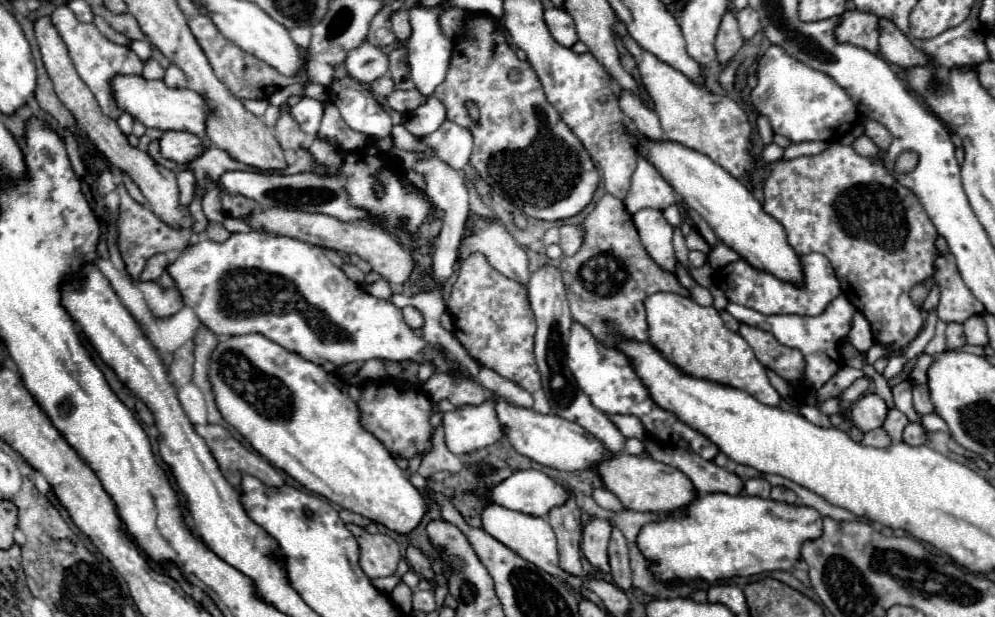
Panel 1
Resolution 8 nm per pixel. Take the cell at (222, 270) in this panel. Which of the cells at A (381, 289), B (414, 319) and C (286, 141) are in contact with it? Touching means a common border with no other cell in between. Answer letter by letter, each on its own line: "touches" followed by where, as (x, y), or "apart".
A: touches (375, 296)
B: touches (407, 323)
C: apart

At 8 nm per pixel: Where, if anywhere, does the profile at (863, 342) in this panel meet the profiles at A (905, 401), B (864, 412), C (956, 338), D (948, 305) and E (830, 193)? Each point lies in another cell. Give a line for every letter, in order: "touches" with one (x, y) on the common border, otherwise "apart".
A: apart
B: apart
C: apart
D: apart
E: touches (868, 323)

